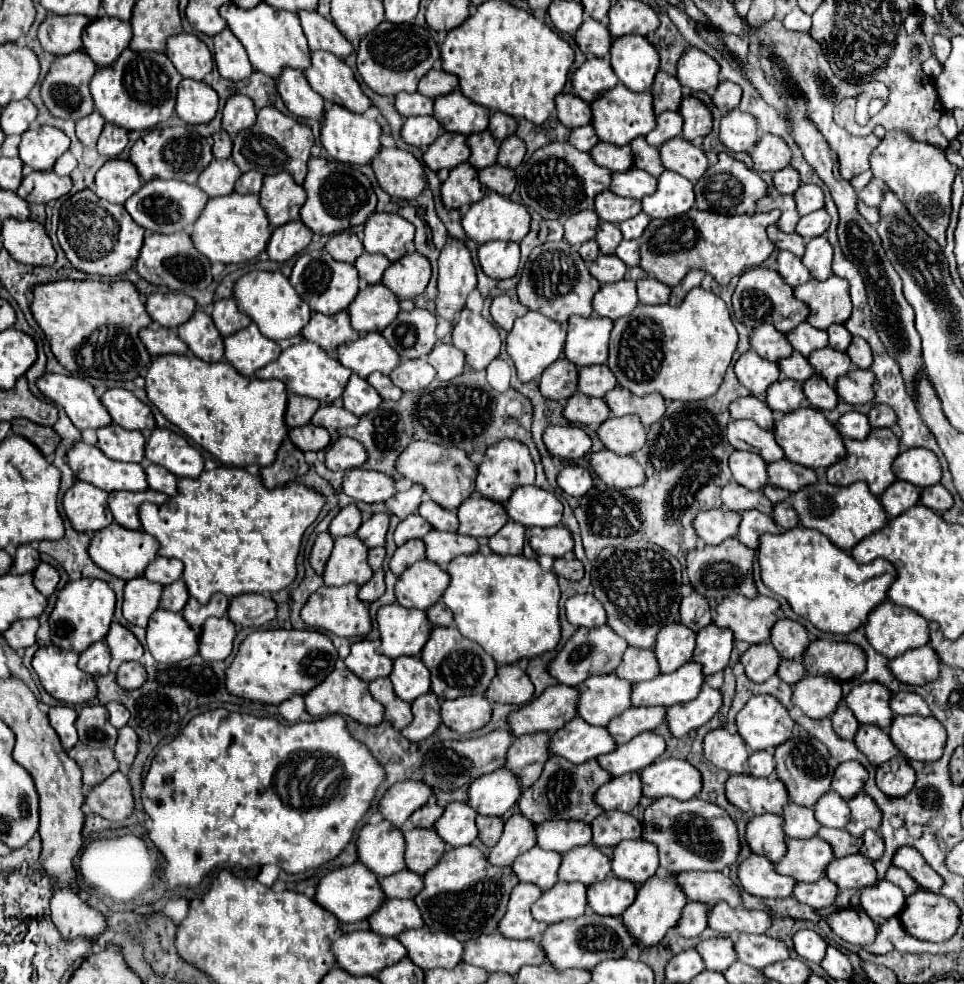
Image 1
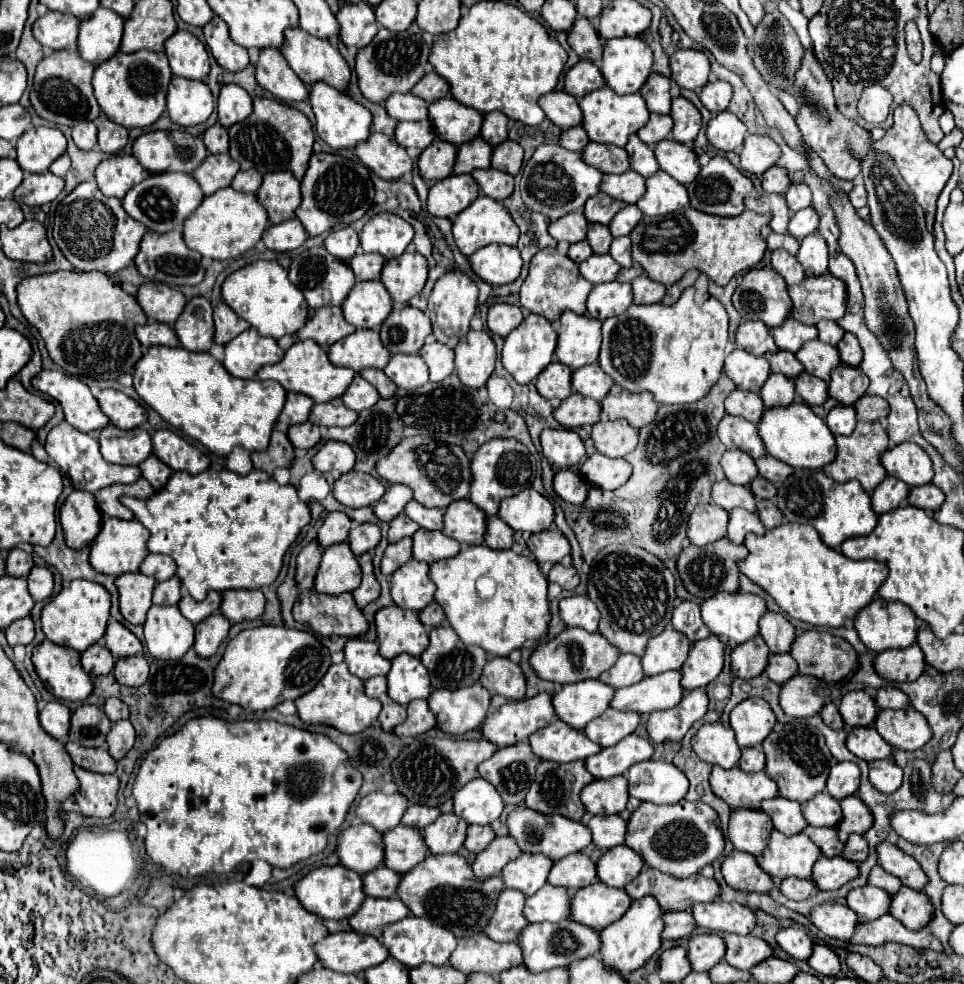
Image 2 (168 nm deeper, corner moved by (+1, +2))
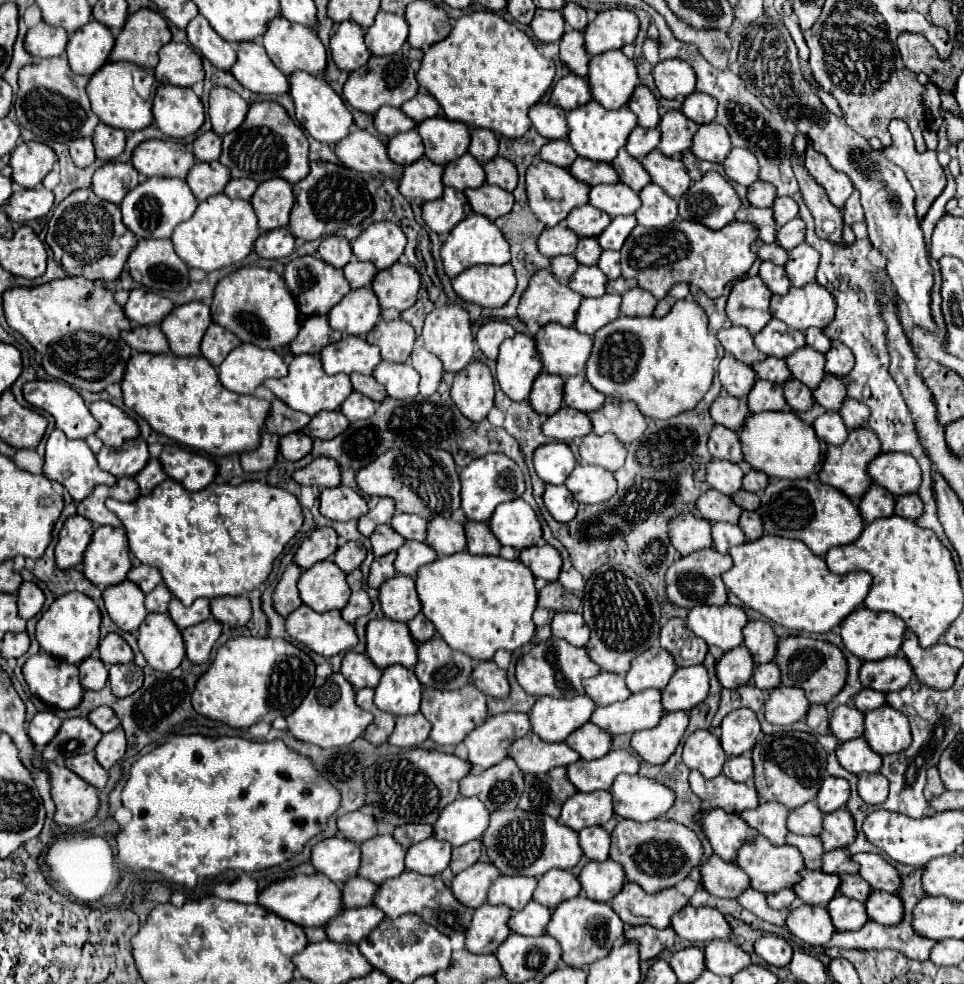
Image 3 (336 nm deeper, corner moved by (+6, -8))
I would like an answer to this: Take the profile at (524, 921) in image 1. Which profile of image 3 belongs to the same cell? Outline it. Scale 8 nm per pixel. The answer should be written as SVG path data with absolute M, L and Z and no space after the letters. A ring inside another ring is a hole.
M484 904L474 910L472 922L464 932L464 946L472 954L494 954L500 942L508 938L510 930L506 926L510 918L508 906Z

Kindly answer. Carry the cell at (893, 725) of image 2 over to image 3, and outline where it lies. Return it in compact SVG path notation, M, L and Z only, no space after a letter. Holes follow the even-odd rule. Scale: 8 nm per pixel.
M888 704L870 710L864 714L864 738L880 756L898 754L912 742L908 718Z

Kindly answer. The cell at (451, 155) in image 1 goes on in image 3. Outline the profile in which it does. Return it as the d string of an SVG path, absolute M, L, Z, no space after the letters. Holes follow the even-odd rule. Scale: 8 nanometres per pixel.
M420 158L420 160L416 160L416 164L408 164L404 168L398 190L408 202L436 200L444 192L442 172L444 172L442 166L428 162L428 158Z

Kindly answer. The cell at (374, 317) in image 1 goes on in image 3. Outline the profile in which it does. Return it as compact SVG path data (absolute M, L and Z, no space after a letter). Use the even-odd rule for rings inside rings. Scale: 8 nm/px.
M372 288L350 290L348 296L342 298L342 302L330 310L328 318L334 330L340 330L352 336L362 336L362 334L368 334L372 326L378 322L380 304Z

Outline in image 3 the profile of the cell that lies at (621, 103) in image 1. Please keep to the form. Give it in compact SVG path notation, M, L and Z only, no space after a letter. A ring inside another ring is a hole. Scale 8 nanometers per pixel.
M590 100L588 104L568 112L568 142L576 150L578 156L594 160L594 162L612 162L616 158L616 152L626 144L628 134L636 126L636 116L626 106L620 110L606 110L596 100Z

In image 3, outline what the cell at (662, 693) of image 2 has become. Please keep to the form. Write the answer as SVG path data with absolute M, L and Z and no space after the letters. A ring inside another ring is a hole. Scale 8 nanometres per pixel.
M642 690L638 694L632 694L624 702L596 708L590 716L590 722L610 736L634 734L638 730L654 728L664 716L660 698L660 690Z

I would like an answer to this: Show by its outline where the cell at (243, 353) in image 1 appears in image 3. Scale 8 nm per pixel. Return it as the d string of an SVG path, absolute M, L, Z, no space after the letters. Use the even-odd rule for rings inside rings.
M240 344L220 364L220 382L236 394L254 394L254 390L268 378L282 378L288 366L274 350Z

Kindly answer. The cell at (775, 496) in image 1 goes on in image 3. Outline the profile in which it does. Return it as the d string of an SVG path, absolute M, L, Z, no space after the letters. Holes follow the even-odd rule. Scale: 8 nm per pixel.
M738 490L732 496L732 500L744 510L758 510L758 506L760 506L760 498L756 494L752 494L752 492L746 492L746 490Z

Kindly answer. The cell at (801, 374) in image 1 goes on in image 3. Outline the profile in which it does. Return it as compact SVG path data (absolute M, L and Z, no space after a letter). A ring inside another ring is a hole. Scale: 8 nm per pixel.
M766 358L762 362L752 364L752 368L760 380L768 380L768 382L776 382L776 384L784 384L792 376L786 362L780 358Z

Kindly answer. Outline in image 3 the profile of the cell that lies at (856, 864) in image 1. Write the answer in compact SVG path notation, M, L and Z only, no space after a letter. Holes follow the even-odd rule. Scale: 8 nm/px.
M804 868L800 870L800 882L796 882L792 890L804 904L826 906L836 896L838 886L840 886L840 878L836 874L822 874L820 870L812 872Z

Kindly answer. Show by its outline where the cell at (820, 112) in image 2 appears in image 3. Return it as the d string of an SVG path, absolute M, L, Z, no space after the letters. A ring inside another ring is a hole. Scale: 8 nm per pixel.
M808 146L808 150L806 150L806 170L816 180L816 184L820 184L826 190L828 200L836 208L842 208L854 190L850 178L846 174L836 172L828 164L828 160L822 154L818 154L812 146Z

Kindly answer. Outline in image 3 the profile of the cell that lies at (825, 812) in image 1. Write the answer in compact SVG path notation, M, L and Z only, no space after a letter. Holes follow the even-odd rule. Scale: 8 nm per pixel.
M808 802L792 810L786 818L786 828L794 834L818 836L822 832L822 812L816 806L816 802Z

